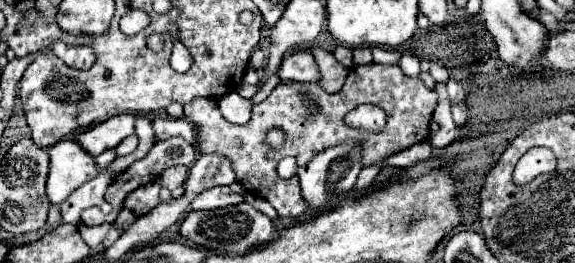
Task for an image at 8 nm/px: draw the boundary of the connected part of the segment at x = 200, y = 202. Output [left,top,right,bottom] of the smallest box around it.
[191,186,243,210]

